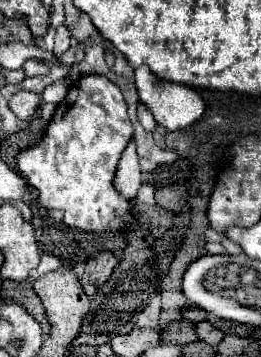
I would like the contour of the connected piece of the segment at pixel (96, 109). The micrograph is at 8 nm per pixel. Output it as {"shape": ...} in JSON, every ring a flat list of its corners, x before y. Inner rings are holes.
{"shape":[[84,75,68,91,66,99,58,103,42,139,34,147,28,147,16,155,18,171,22,173,26,183,38,191,38,201,42,207,60,209,64,213,64,225,78,229,82,233,120,233,122,229,126,231,130,227,130,223,134,221,134,213,132,201,124,199,116,191,114,177,122,151,132,139,134,127,128,119,122,91,102,75]]}

